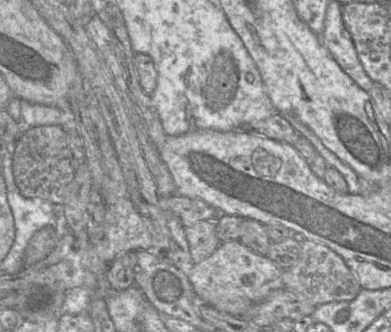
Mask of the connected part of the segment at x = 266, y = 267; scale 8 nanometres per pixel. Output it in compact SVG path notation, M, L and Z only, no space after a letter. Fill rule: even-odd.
M238 240L223 242L189 274L195 294L203 303L232 316L241 316L253 303L274 290L283 289L283 269L266 256L251 251Z

